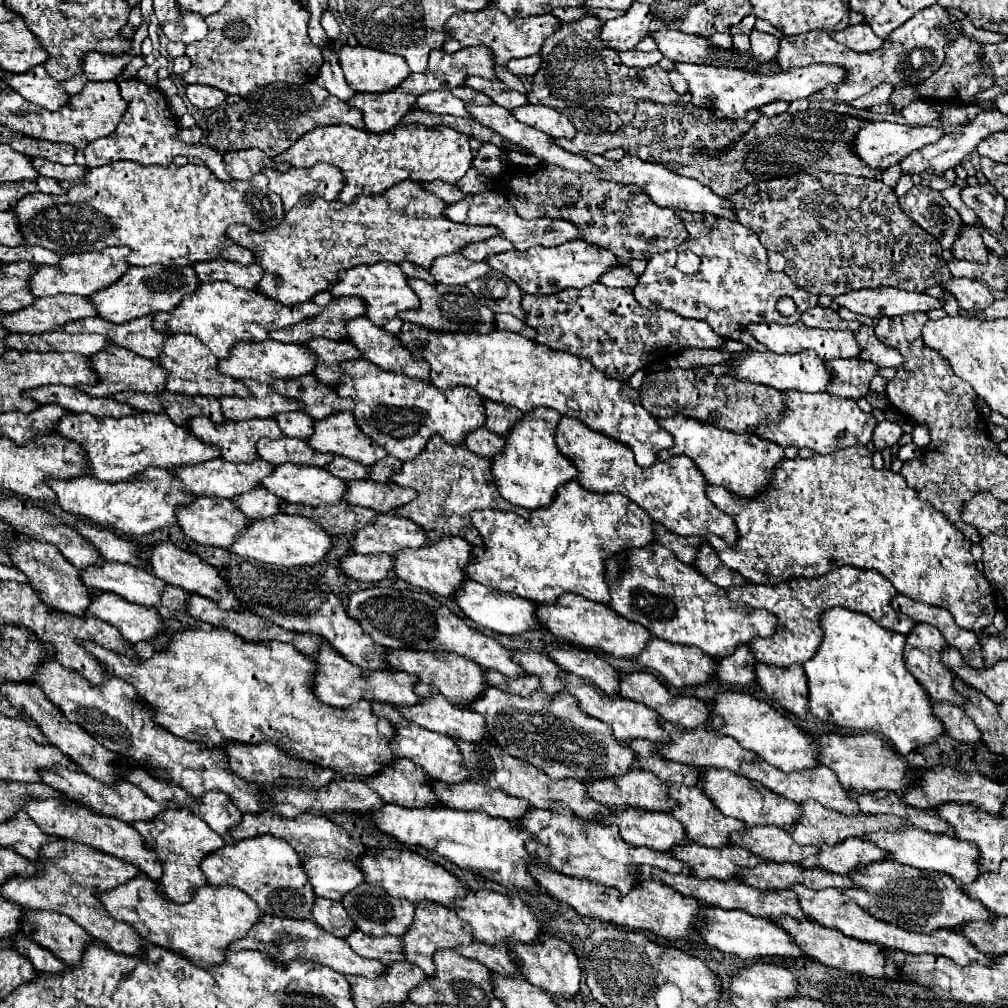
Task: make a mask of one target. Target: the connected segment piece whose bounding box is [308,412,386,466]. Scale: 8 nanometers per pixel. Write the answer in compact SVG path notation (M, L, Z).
M336 412L330 418L314 420L314 434L308 438L314 450L346 456L364 466L372 466L386 456L386 450L376 446L366 434L360 434L352 412Z

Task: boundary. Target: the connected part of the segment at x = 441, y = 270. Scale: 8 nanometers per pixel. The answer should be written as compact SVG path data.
M460 252L450 256L440 256L430 266L430 274L434 276L434 280L450 286L468 284L474 278L486 276L490 270L492 268L484 262L468 262L466 258L460 258Z

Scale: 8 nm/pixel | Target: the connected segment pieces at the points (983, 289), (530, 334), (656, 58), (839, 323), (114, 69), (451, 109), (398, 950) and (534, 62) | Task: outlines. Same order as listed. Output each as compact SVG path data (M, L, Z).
M950 278L950 282L942 284L942 288L950 294L954 294L954 298L958 300L960 308L964 310L986 310L992 302L994 296L988 290L988 286L980 284L978 280L968 280L968 278Z
M496 314L496 316L494 316L494 324L496 324L496 328L500 328L500 330L510 330L510 332L522 334L522 336L526 336L526 338L534 338L534 336L536 336L536 332L534 332L532 328L524 326L524 322L518 320L518 318L514 318L512 314Z
M628 50L628 52L620 52L620 60L624 66L632 66L632 68L648 68L654 66L662 60L662 54L658 50L654 52L638 52L638 50Z
M820 306L808 308L800 320L810 328L838 328L850 332L856 332L860 328L860 322L846 322L832 308L820 308Z
M134 40L132 42L132 52L126 56L108 56L108 54L100 54L100 52L90 52L82 58L82 72L88 80L98 82L98 80L116 80L116 76L122 74L126 62L130 62L130 58L134 58L136 54L140 54L140 42Z
M430 90L424 92L416 98L410 110L422 110L422 112L432 112L432 114L452 114L452 116L468 116L466 106L460 98L452 96L450 90Z
M356 930L346 938L346 942L350 944L350 948L356 954L360 954L364 958L376 958L384 964L406 960L402 938L392 938L392 936L378 938L378 936L368 936L368 934Z
M534 54L534 56L528 56L528 58L510 60L506 64L506 68L508 68L508 72L512 72L516 76L532 76L540 68L540 54Z

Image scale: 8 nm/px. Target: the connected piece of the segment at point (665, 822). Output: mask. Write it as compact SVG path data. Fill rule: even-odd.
M616 810L612 822L618 824L624 842L630 846L648 846L660 852L670 852L676 846L688 844L686 828L672 814Z

